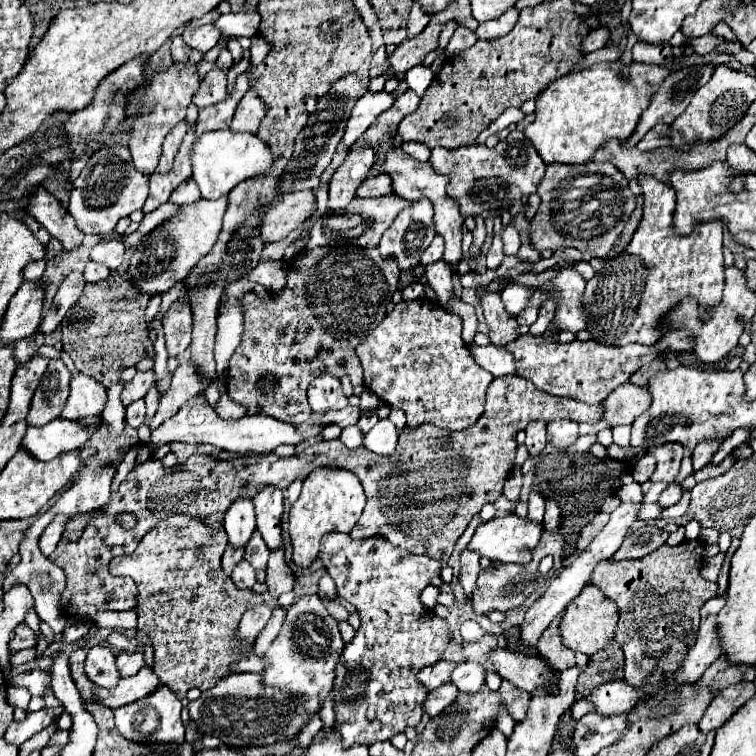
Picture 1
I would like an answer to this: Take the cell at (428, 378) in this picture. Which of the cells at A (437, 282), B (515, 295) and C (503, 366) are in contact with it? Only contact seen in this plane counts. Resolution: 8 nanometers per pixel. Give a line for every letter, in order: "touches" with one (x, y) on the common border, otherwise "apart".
A: touches (441, 307)
B: apart
C: touches (478, 363)

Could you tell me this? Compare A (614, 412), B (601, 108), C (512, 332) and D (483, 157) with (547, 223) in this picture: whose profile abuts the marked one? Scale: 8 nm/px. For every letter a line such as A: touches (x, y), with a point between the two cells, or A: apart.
A: apart
B: touches (569, 164)
C: apart
D: touches (542, 178)

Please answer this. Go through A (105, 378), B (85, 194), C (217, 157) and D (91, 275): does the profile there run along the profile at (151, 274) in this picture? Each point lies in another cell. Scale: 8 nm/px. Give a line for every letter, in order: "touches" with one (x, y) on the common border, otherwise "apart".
A: touches (136, 287)
B: apart
C: touches (214, 199)
D: apart

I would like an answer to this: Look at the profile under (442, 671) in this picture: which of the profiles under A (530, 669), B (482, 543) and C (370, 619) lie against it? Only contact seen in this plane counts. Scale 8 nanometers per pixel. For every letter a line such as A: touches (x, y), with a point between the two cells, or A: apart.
A: apart
B: apart
C: touches (421, 669)

